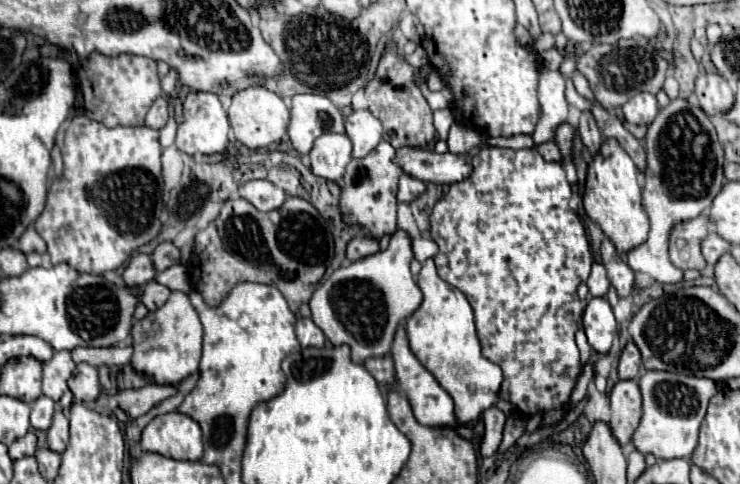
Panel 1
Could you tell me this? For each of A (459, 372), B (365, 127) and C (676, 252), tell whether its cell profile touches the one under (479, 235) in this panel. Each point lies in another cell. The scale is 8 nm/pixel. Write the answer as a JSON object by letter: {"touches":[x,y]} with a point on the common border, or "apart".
{"A":{"touches":[474,323]},"B":"apart","C":"apart"}

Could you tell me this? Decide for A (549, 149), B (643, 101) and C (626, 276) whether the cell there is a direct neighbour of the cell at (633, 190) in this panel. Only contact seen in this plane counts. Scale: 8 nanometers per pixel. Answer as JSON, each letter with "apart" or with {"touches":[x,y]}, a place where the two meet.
{"A":"apart","B":"apart","C":{"touches":[613,246]}}

